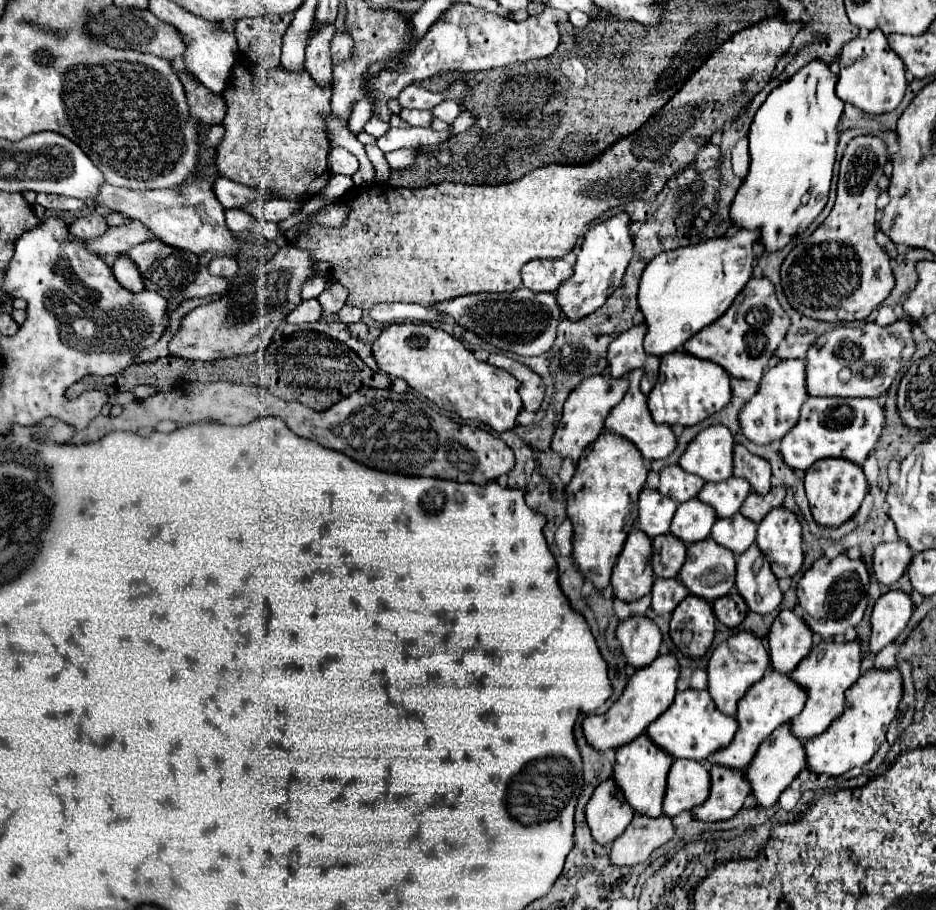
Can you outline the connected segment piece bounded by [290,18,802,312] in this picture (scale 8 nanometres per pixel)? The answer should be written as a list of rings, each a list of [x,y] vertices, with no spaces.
[[[766,18],[762,22],[758,22],[756,26],[750,26],[746,30],[740,30],[738,34],[734,34],[732,38],[728,38],[726,44],[720,46],[720,50],[716,50],[690,78],[688,82],[668,100],[668,104],[656,112],[640,130],[636,130],[634,134],[626,136],[624,140],[618,140],[614,146],[610,146],[608,150],[604,150],[600,154],[600,158],[596,158],[594,162],[586,164],[586,166],[546,166],[546,168],[538,168],[530,174],[526,174],[524,178],[516,180],[516,182],[510,182],[510,184],[498,184],[498,186],[468,186],[468,184],[454,184],[454,182],[442,182],[442,184],[432,184],[432,186],[426,186],[426,188],[416,188],[416,190],[410,190],[410,188],[388,188],[388,186],[382,186],[382,184],[372,184],[372,186],[364,186],[364,188],[354,188],[350,192],[346,192],[338,202],[340,204],[346,204],[348,206],[348,218],[344,222],[344,226],[340,228],[330,228],[330,226],[322,226],[320,222],[312,220],[312,214],[308,214],[300,224],[304,224],[304,234],[296,236],[290,240],[292,246],[300,248],[300,250],[306,250],[310,252],[312,260],[314,262],[328,262],[332,264],[328,268],[328,272],[332,274],[332,280],[336,280],[338,284],[342,284],[350,296],[346,300],[348,306],[356,306],[356,308],[362,308],[362,310],[370,310],[372,306],[376,304],[384,304],[384,302],[416,302],[416,304],[424,304],[424,306],[432,306],[434,302],[446,302],[446,300],[452,300],[456,296],[464,296],[464,294],[478,294],[478,292],[512,292],[520,286],[520,268],[534,260],[534,258],[562,258],[564,254],[568,254],[578,236],[584,232],[586,224],[590,224],[594,218],[598,218],[602,212],[614,208],[614,206],[620,206],[624,204],[626,200],[634,200],[634,198],[642,198],[642,200],[648,200],[652,202],[656,198],[656,194],[664,188],[664,184],[676,174],[680,172],[682,168],[686,168],[690,162],[694,162],[696,158],[696,152],[710,142],[712,134],[716,130],[722,130],[726,122],[730,122],[732,118],[736,118],[744,108],[746,104],[752,100],[752,96],[756,92],[760,92],[764,88],[764,84],[770,80],[772,76],[772,70],[776,66],[776,60],[790,48],[792,44],[792,38],[798,34],[802,26],[798,22],[784,22],[782,18]]]

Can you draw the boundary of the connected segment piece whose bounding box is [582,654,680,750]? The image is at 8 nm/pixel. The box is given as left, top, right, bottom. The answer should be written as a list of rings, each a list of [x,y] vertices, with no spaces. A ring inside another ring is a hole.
[[[660,654],[650,666],[642,666],[628,680],[622,696],[602,716],[588,716],[582,724],[586,740],[596,750],[618,748],[640,736],[672,702],[676,694],[676,680],[680,676],[680,664],[674,654]]]

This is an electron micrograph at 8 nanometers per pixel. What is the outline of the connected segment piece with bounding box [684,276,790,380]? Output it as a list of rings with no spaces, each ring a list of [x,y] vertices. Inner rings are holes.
[[[764,276],[752,278],[744,286],[742,294],[734,300],[730,310],[722,314],[722,318],[714,322],[714,326],[706,326],[702,334],[694,334],[694,338],[686,342],[684,350],[698,358],[708,358],[720,364],[734,378],[760,380],[770,356],[786,336],[788,328],[790,328],[790,318],[776,298],[774,284]]]

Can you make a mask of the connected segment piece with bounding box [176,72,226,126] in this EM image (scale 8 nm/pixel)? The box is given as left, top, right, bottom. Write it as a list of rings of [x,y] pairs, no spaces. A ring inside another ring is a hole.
[[[176,72],[180,82],[184,84],[188,106],[190,106],[190,116],[194,118],[196,124],[200,126],[216,126],[224,120],[226,104],[220,94],[210,94],[192,74],[186,72]]]

